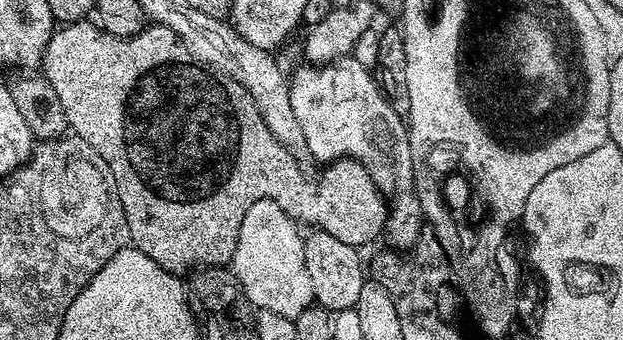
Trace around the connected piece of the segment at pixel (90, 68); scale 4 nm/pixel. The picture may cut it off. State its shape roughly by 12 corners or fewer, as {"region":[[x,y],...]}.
{"region":[[79,19],[42,70],[117,179],[134,248],[227,267],[249,207],[356,247],[389,201],[319,185],[230,72]]}

